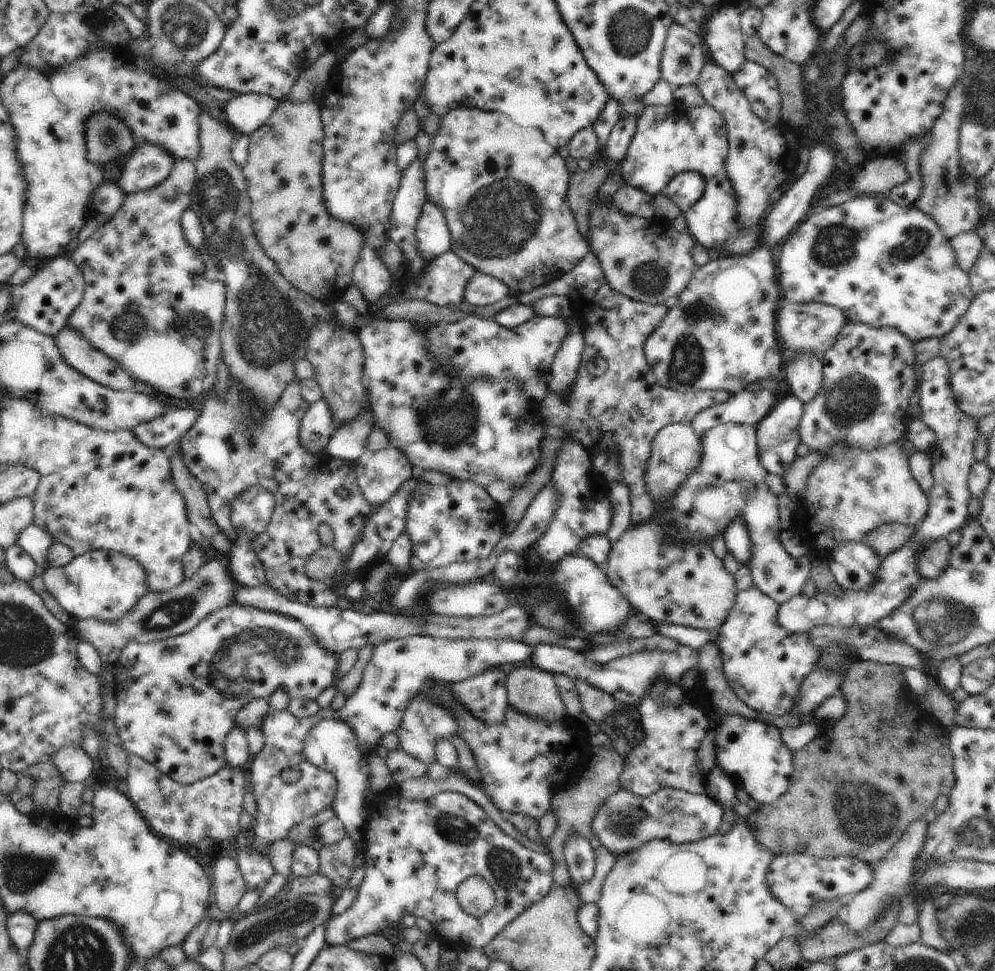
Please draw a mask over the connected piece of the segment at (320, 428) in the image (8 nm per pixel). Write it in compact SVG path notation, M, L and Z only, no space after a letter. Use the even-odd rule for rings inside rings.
M324 399L309 405L302 417L298 438L301 447L315 455L322 453L335 432L330 407Z

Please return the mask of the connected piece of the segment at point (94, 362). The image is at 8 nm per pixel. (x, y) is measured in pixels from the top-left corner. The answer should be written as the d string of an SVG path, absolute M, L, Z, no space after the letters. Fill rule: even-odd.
M68 325L55 336L55 341L64 360L74 370L81 372L94 382L115 391L135 388L135 380L131 379L113 358L95 349L88 340Z

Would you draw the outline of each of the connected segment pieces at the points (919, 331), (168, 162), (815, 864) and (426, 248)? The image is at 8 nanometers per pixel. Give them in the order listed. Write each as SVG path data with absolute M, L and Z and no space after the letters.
M862 195L851 198L844 202L842 206L828 208L822 212L809 213L804 221L801 221L797 228L792 231L788 240L785 241L782 252L780 252L780 286L784 290L784 299L791 303L806 304L816 301L837 306L842 309L848 321L862 321L875 327L894 327L903 332L910 340L917 343L919 340L936 337L941 339L947 335L960 319L967 313L975 297L969 283L969 274L964 272L957 261L956 252L952 248L950 241L940 232L938 225L930 216L925 215L914 205L903 207L889 198L878 195Z
M142 143L124 162L117 185L125 195L149 191L162 184L171 173L173 158L156 145Z
M804 853L778 855L772 859L766 873L766 882L771 893L789 909L809 909L818 901L856 895L873 879L874 866L856 857L820 858Z
M428 200L424 203L415 237L420 255L425 259L432 260L450 251L451 232L444 211L438 205Z

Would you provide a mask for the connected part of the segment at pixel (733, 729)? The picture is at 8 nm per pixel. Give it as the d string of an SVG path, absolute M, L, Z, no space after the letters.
M741 714L724 715L713 724L716 764L730 774L737 788L745 790L760 806L775 803L788 790L793 773L793 752L781 739L780 729Z

